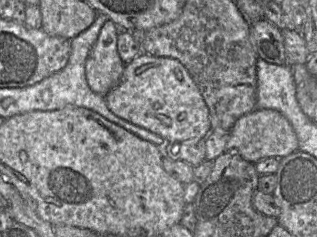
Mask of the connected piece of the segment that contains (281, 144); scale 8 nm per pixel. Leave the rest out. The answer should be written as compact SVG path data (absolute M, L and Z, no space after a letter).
M256 109L235 122L229 132L226 151L237 153L244 160L255 164L264 158L281 159L300 150L297 135L283 114L273 109Z

